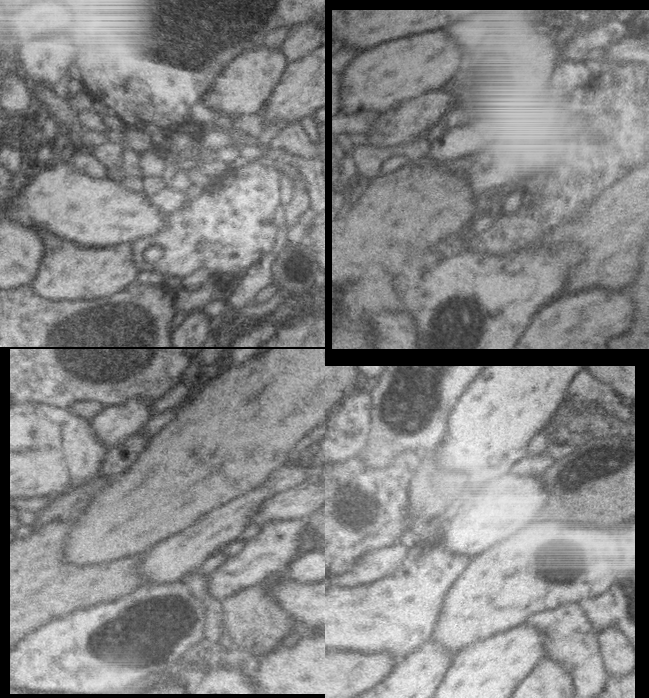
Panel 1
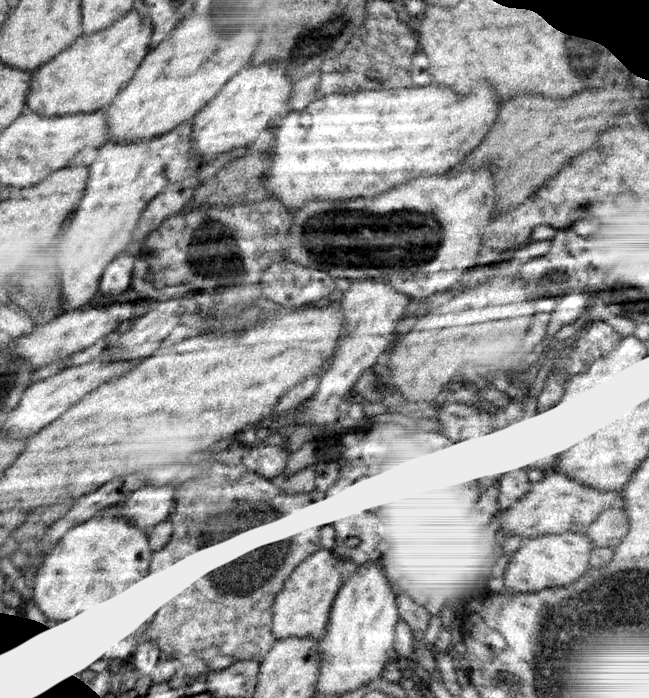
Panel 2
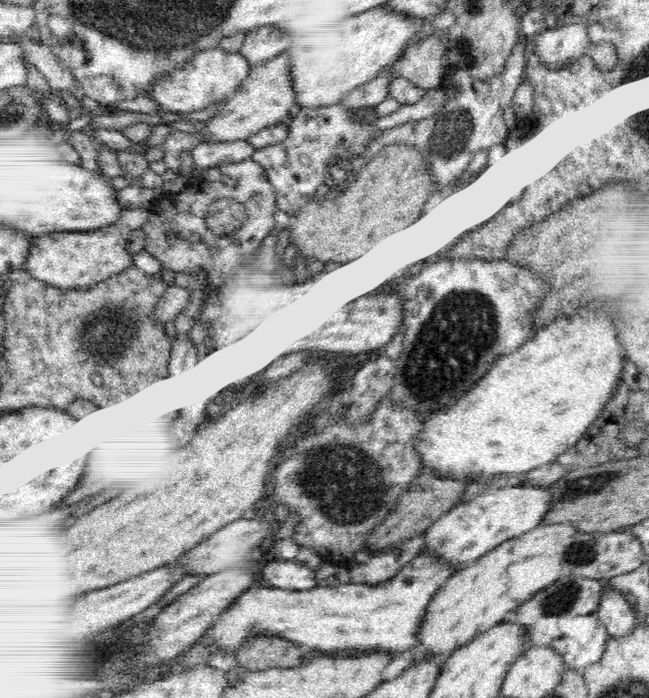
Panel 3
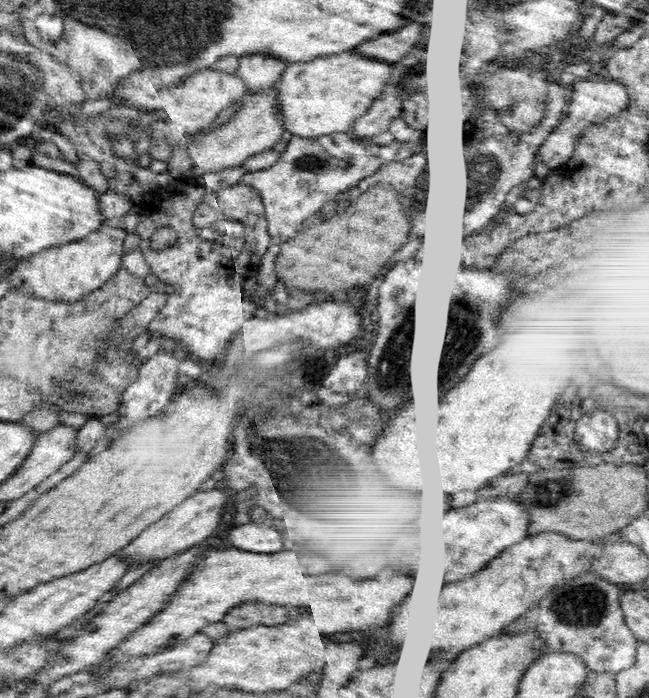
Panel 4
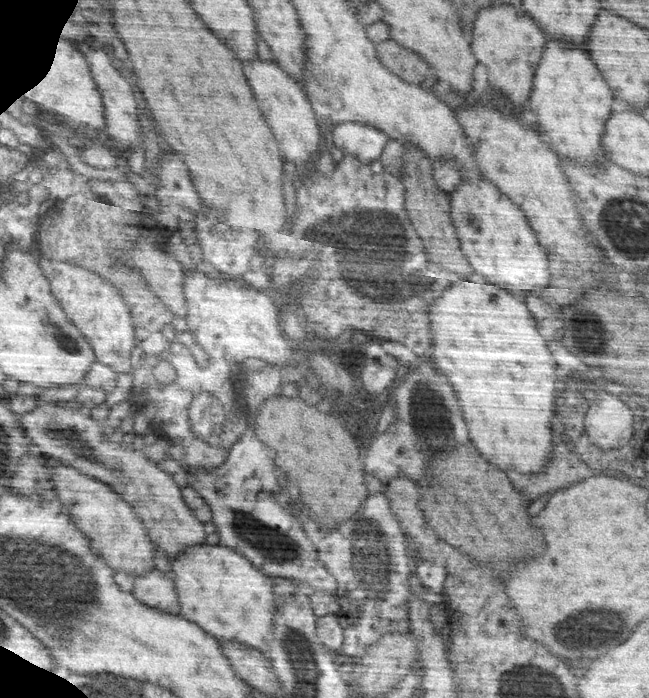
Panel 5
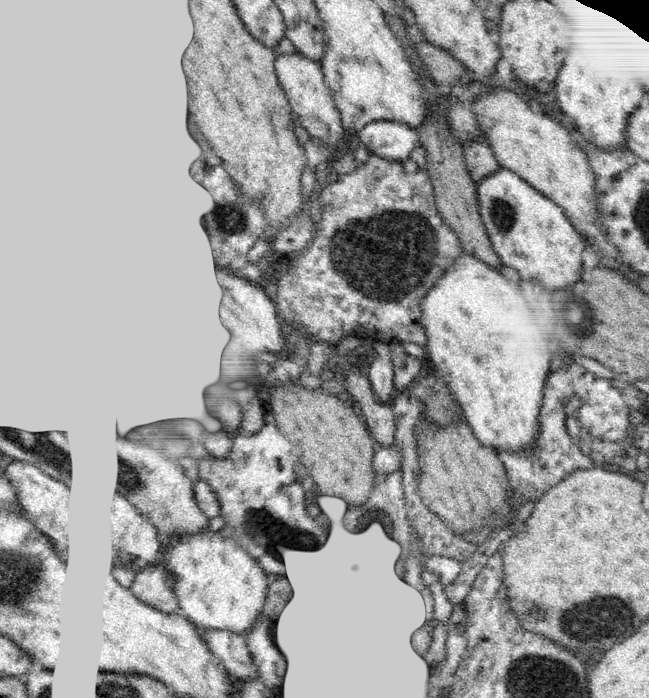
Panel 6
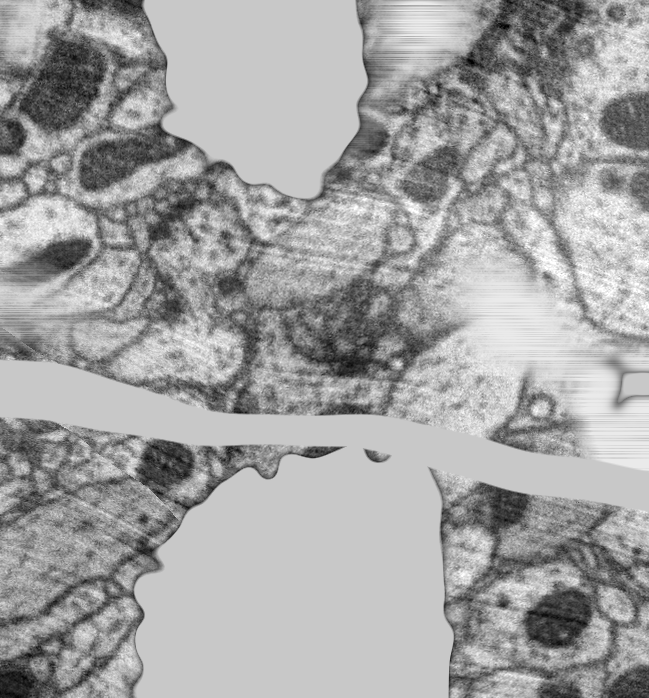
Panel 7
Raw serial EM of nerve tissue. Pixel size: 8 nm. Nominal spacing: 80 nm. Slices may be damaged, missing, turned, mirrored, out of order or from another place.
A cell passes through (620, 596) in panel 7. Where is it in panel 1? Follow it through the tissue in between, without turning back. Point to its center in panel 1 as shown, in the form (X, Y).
(619, 655)

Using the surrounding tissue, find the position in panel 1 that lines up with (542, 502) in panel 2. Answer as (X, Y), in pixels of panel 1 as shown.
(288, 112)

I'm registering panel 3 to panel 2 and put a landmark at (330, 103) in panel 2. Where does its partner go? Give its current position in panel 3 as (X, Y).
(568, 447)

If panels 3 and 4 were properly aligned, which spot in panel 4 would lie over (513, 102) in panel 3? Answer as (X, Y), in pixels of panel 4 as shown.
(549, 149)

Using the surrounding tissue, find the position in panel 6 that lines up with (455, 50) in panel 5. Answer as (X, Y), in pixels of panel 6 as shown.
(484, 51)

